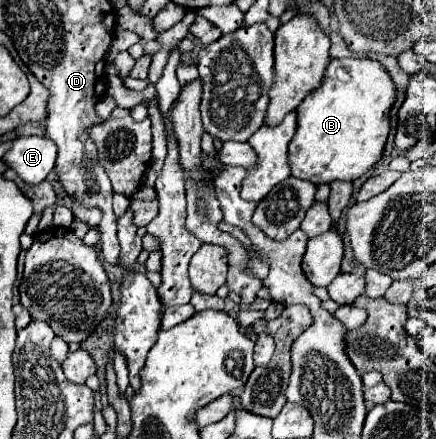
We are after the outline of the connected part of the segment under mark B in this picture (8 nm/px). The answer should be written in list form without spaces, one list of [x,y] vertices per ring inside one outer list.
[[[369,58],[331,60],[323,84],[297,108],[297,132],[289,144],[291,176],[313,184],[331,184],[335,180],[353,182],[363,176],[383,154],[389,134],[389,110],[395,102],[395,86],[387,70]]]

